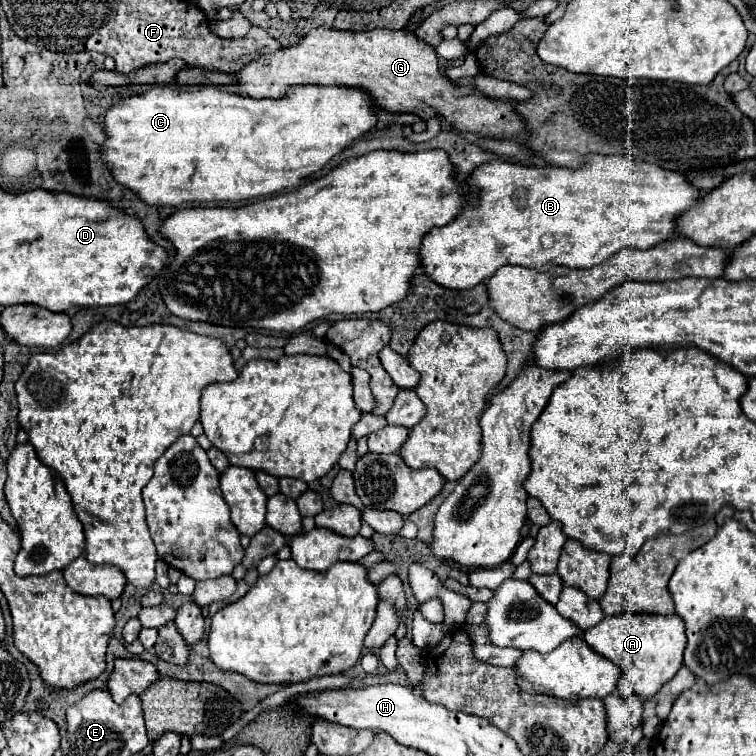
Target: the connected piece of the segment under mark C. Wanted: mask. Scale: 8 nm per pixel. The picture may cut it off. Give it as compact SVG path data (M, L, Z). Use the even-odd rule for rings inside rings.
M204 86L204 88L150 88L144 94L130 96L118 104L114 104L106 116L104 116L104 132L106 140L100 150L100 160L110 168L112 176L116 182L124 184L130 188L142 202L146 204L158 204L158 206L180 206L184 202L234 202L234 200L244 200L244 198L256 198L256 196L268 196L274 192L280 192L284 188L296 188L302 184L306 176L312 172L318 172L324 168L324 164L346 150L358 136L366 134L370 128L376 126L376 106L370 102L368 94L356 88L338 88L338 86L304 86L304 88L290 88L290 92L284 98L248 98L240 96L236 92L226 92L214 86Z

